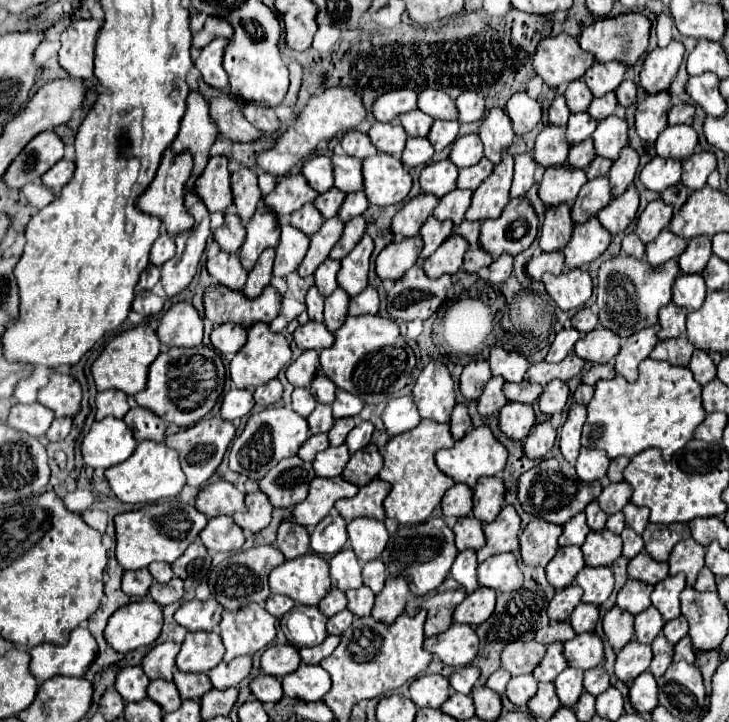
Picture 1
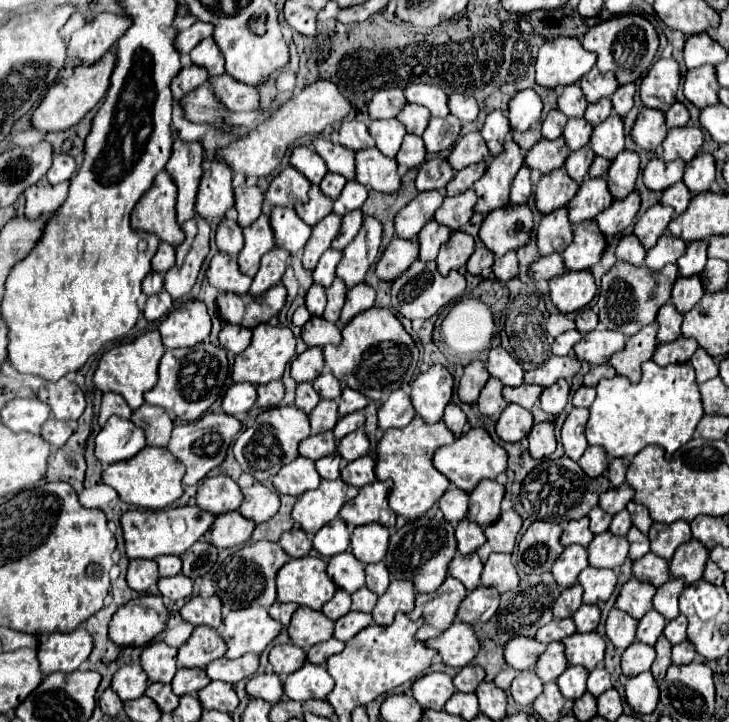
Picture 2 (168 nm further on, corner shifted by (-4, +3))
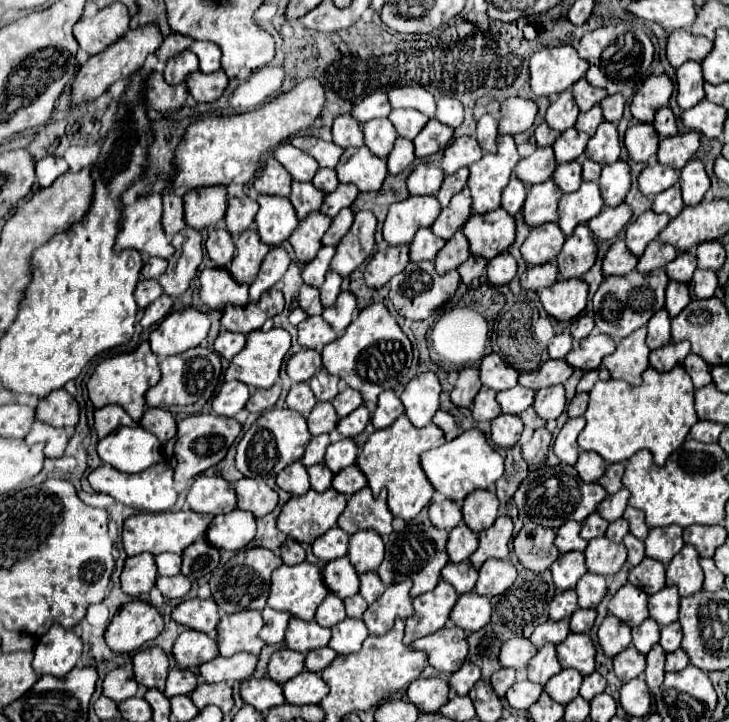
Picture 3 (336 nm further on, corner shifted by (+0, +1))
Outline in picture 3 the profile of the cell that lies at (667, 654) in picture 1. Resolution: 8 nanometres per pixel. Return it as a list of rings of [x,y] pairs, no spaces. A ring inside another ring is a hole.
[[[655,644],[647,654],[647,670],[645,670],[647,686],[651,690],[659,688],[663,682],[663,674],[665,674],[665,650],[659,644]]]

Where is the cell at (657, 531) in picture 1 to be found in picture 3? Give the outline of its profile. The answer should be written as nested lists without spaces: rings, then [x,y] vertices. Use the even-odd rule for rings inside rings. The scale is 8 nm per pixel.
[[[679,526],[651,528],[649,536],[645,540],[645,556],[655,558],[667,566],[671,562],[671,558],[683,548],[681,532],[683,530]]]

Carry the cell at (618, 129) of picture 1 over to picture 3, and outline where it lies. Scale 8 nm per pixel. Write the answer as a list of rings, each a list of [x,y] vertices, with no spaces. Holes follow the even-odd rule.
[[[603,122],[595,132],[595,136],[591,136],[585,156],[599,164],[611,164],[619,158],[619,152],[621,148],[619,148],[617,126],[613,122]]]

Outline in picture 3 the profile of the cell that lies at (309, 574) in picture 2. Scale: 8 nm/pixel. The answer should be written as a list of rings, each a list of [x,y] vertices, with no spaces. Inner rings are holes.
[[[283,564],[271,576],[271,594],[267,598],[267,606],[273,610],[285,610],[301,620],[313,620],[315,610],[327,594],[329,590],[323,582],[321,570],[315,564]]]

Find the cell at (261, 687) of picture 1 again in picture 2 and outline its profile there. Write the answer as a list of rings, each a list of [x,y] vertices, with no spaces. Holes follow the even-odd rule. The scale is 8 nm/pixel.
[[[255,674],[247,682],[247,694],[269,704],[277,704],[283,698],[283,682],[277,674]]]

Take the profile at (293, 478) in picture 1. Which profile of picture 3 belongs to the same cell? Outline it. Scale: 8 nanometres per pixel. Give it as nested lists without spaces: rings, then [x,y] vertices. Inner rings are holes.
[[[293,462],[291,466],[283,468],[277,474],[277,486],[293,496],[297,494],[305,494],[311,486],[309,486],[309,474],[307,468],[301,462]]]

